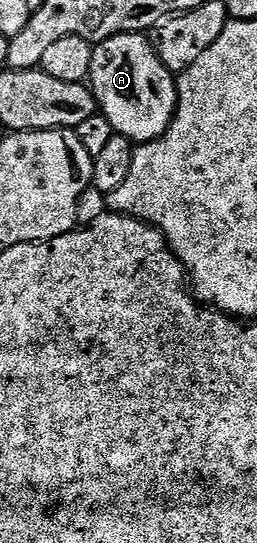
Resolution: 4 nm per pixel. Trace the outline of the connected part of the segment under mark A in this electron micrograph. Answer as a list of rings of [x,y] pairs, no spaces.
[[[143,33],[116,34],[92,47],[92,72],[90,85],[96,94],[99,113],[110,120],[115,133],[126,136],[133,144],[143,144],[158,140],[170,128],[176,117],[176,78],[173,71],[167,70],[156,54],[156,47]]]

